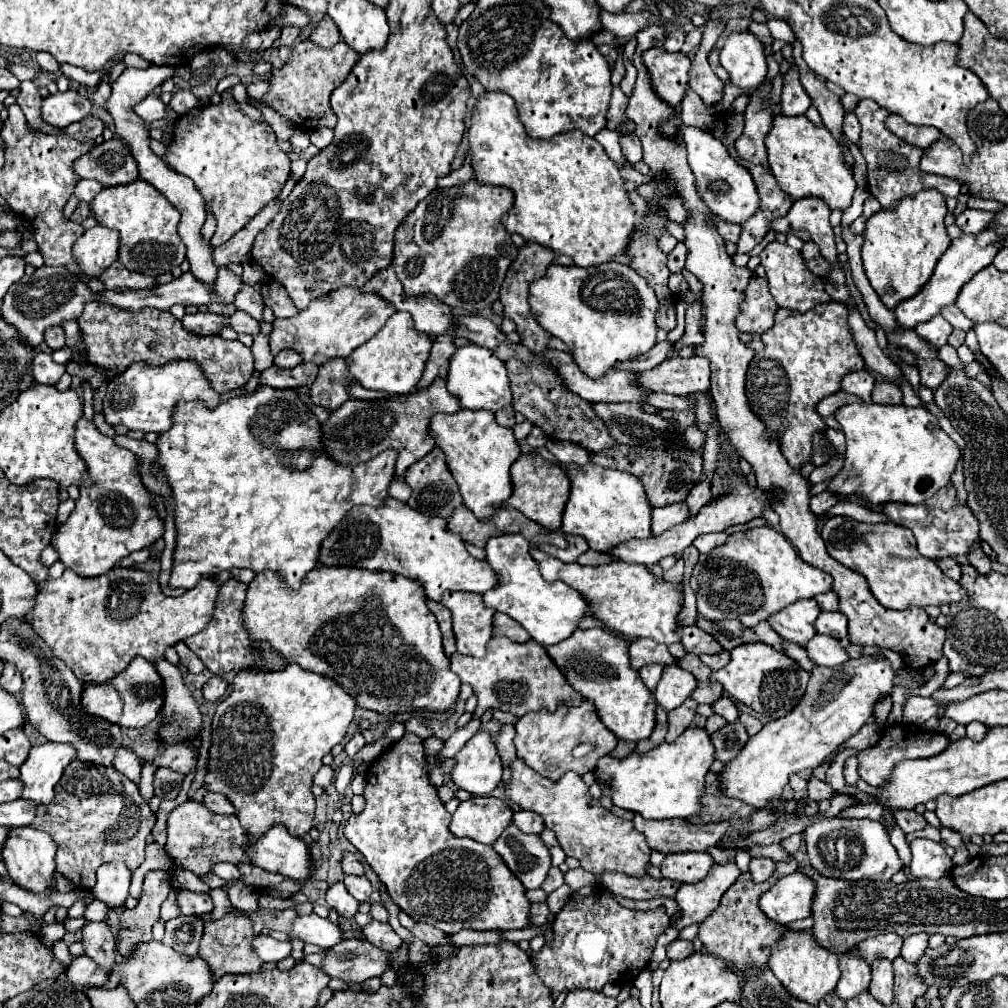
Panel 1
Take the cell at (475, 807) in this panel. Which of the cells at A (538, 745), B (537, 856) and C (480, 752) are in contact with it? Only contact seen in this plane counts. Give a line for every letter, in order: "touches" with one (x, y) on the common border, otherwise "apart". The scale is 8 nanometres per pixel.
A: apart
B: touches (501, 833)
C: touches (480, 795)

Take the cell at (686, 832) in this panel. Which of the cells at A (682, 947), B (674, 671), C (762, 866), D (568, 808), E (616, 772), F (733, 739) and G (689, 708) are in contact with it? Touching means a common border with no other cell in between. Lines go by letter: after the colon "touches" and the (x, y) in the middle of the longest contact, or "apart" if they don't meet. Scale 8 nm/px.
A: apart
B: apart
C: apart
D: touches (641, 833)
E: touches (658, 818)
F: apart
G: apart

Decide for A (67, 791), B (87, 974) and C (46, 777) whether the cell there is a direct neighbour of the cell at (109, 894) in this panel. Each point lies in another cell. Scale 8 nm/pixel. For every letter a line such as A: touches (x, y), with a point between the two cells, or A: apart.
A: touches (106, 863)
B: apart
C: apart

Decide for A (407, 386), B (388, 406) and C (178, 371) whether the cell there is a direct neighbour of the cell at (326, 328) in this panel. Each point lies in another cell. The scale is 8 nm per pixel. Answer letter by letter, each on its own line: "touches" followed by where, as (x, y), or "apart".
A: touches (373, 336)
B: apart
C: apart

